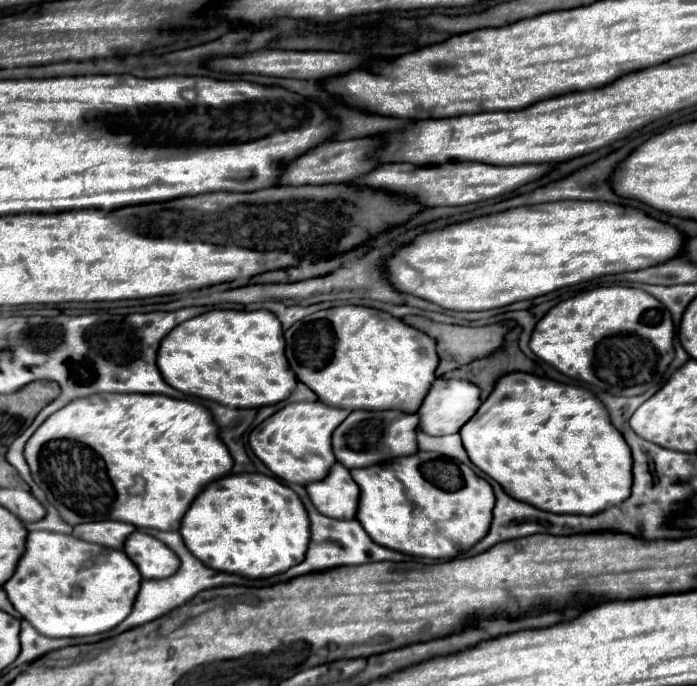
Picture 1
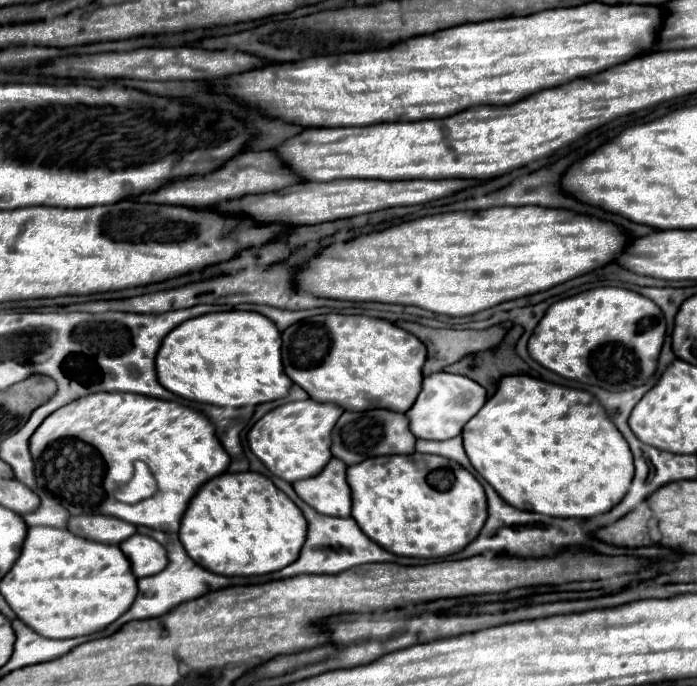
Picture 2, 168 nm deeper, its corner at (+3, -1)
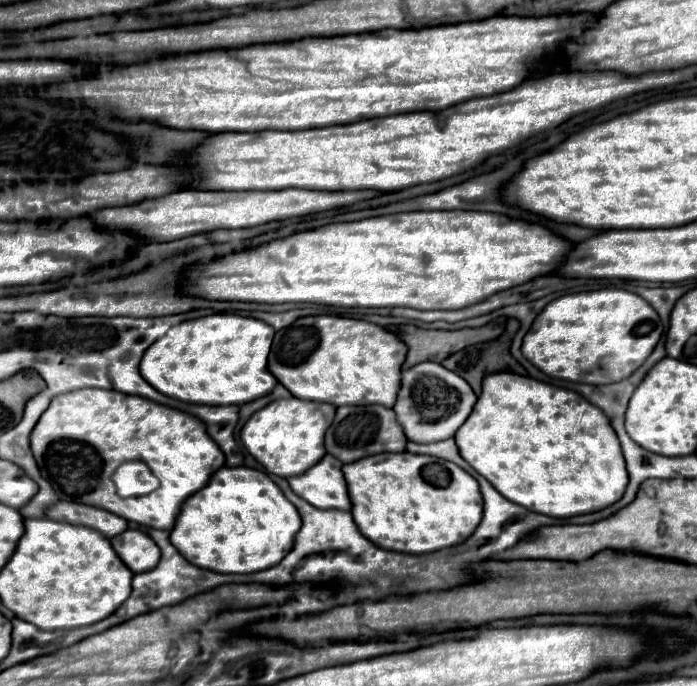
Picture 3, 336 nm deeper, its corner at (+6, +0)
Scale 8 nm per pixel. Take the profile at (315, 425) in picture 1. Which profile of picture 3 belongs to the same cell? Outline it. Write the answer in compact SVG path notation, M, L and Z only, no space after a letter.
M285 398L267 404L257 410L241 430L241 442L249 450L249 454L265 466L269 474L277 476L295 476L307 472L307 468L315 466L323 456L323 436L331 426L335 416L335 406L323 402L309 402L299 398Z

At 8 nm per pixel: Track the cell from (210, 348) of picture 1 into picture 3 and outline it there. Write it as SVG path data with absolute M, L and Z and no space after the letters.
M211 314L197 320L181 322L179 326L173 326L163 338L159 338L155 344L151 344L141 360L139 372L141 376L161 394L191 402L191 404L245 404L251 400L257 400L265 394L269 394L277 380L267 370L267 356L271 348L271 340L275 336L275 330L255 318L243 318L237 314Z

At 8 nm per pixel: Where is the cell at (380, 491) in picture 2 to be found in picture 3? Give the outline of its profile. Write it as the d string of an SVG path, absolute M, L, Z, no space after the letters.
M383 452L351 464L343 464L343 476L349 488L349 498L353 504L351 514L357 528L363 532L363 536L367 536L373 544L377 544L383 550L407 554L425 554L443 550L467 540L467 536L471 536L471 532L477 528L481 520L483 502L477 480L469 476L463 468L447 460L409 452L399 454Z

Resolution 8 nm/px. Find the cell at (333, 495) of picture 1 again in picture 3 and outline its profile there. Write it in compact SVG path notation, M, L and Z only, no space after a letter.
M325 454L313 468L301 476L291 476L289 486L295 494L305 498L317 508L339 508L349 510L351 500L347 494L347 484L341 472L341 462L335 456Z

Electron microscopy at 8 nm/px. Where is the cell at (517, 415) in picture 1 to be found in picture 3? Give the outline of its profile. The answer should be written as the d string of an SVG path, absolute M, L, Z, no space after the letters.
M513 372L487 374L473 412L457 430L455 442L463 460L487 478L497 492L501 492L507 500L545 516L569 518L575 514L603 510L617 502L627 486L627 470L619 440L611 424L607 424L607 416L603 416L603 412L587 400L579 398L579 394L529 376Z

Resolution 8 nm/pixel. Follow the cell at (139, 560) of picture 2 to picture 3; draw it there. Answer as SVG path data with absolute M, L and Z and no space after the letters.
M125 530L111 538L111 544L127 568L135 574L155 568L159 562L159 546L141 530Z

